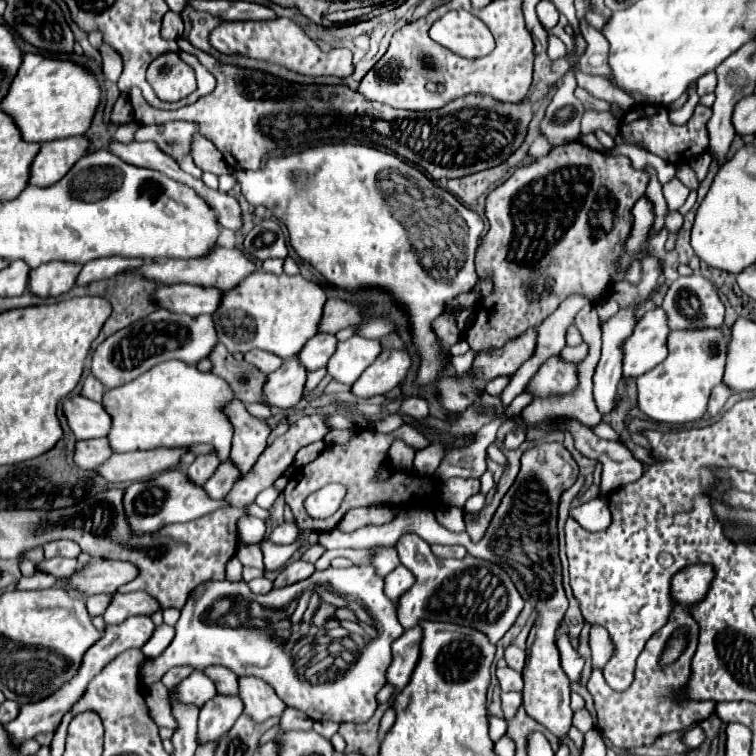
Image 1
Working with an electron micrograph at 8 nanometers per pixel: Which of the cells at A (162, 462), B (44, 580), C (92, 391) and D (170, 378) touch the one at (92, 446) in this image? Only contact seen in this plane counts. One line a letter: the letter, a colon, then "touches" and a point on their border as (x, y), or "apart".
A: touches (103, 462)
B: apart
C: apart
D: touches (109, 444)

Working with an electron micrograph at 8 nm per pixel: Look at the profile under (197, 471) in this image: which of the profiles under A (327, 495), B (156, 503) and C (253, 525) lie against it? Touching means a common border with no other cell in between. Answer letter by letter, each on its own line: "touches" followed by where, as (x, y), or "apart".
A: apart
B: touches (190, 481)
C: apart

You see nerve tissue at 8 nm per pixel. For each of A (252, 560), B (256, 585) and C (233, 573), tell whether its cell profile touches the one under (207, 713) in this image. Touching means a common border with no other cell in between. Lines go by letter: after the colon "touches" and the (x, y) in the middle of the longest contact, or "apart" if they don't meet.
A: apart
B: apart
C: apart

